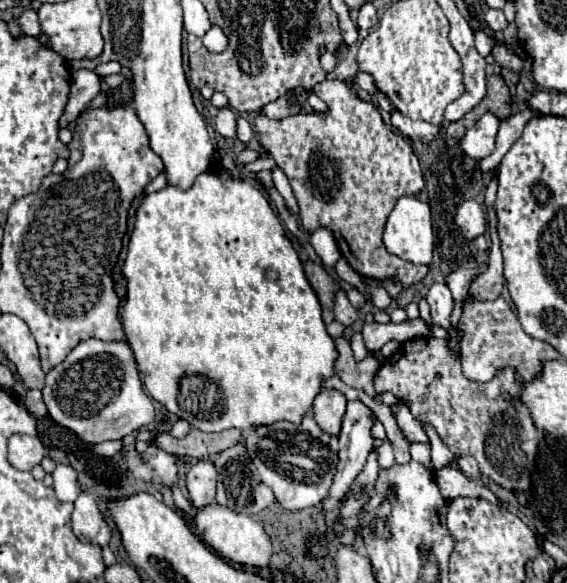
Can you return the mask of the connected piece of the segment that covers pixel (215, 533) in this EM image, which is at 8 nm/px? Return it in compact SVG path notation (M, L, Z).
M218 503L204 507L196 515L196 533L206 545L210 545L216 553L220 553L222 557L226 557L234 564L246 565L246 567L269 566L272 543L266 537L264 525L244 513L236 513Z

